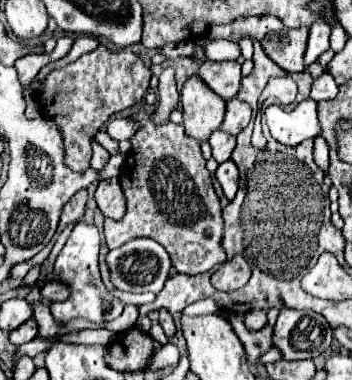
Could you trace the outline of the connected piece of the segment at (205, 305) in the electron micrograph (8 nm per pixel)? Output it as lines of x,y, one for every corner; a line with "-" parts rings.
206,298
206,300
200,300
200,302
194,302
194,304
186,306
184,314
188,314
188,316
194,316
194,314
216,314
218,310
220,310
218,302

